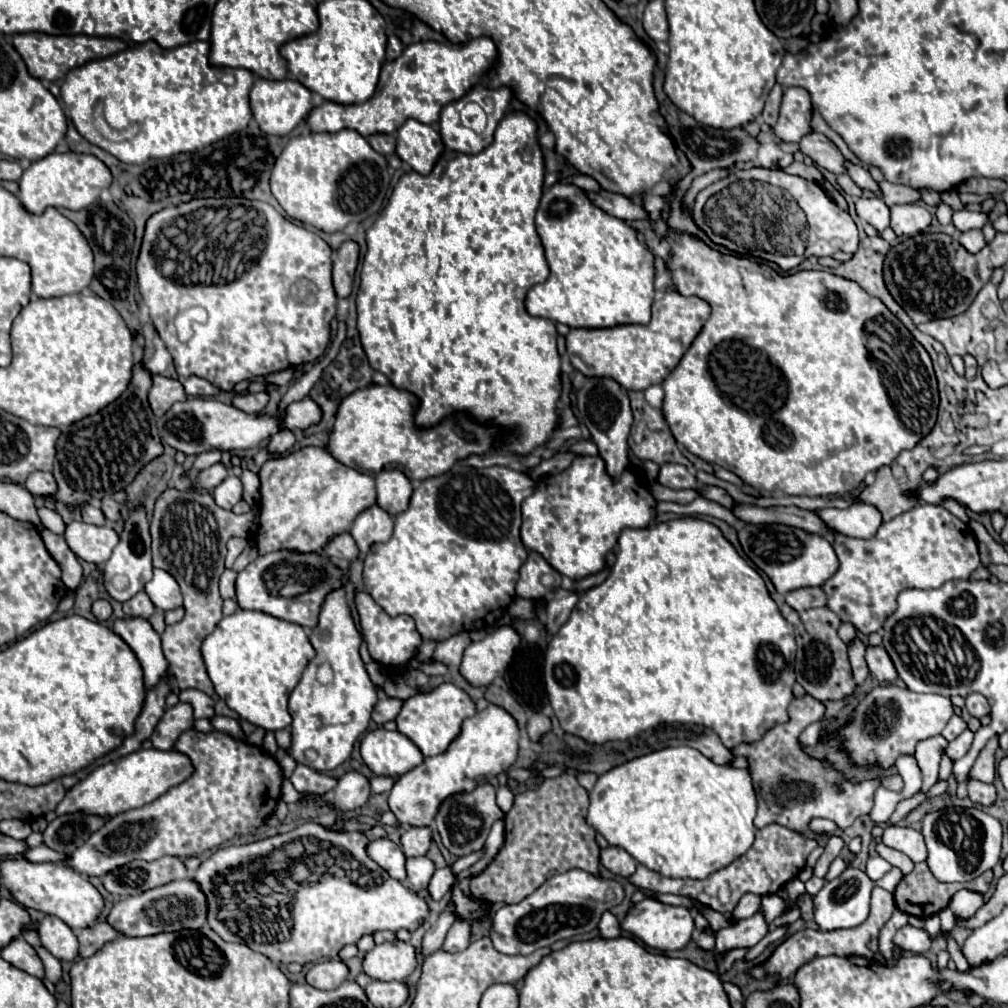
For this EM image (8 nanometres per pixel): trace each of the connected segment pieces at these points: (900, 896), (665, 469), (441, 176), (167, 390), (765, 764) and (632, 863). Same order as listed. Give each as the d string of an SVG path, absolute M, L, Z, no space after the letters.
M920 862L896 886L894 902L896 902L896 908L900 908L906 914L912 914L918 918L928 918L928 916L944 910L950 904L954 892L964 890L964 888L974 890L978 894L986 894L986 874L982 874L974 882L940 884L932 876L926 862Z
M664 464L658 474L658 482L662 486L680 490L680 488L696 488L698 480L696 476L682 464Z
M508 112L494 132L494 142L480 154L460 154L454 150L444 150L428 176L416 172L404 174L394 186L386 208L380 212L378 220L366 232L368 250L364 256L360 272L360 288L356 298L358 330L366 356L370 358L370 366L386 374L396 388L408 390L420 398L420 410L416 414L418 426L436 426L446 414L454 410L468 410L476 414L474 418L482 418L482 422L498 422L498 426L504 428L504 444L500 448L522 456L528 456L536 448L544 446L558 426L556 414L556 402L560 398L560 354L556 350L558 332L552 320L534 318L524 308L526 292L534 284L540 284L550 276L544 246L534 226L542 186L544 186L544 156L538 146L538 124L524 112Z
M158 374L152 376L152 388L148 392L148 402L150 402L150 408L156 418L166 414L166 410L174 402L180 402L180 400L186 400L186 392L184 392L180 380L164 378Z
M808 694L802 698L794 698L788 708L790 722L774 726L758 742L742 744L732 750L734 756L748 758L748 772L750 772L750 778L752 778L752 784L756 790L756 798L758 798L758 814L754 820L756 828L776 822L788 830L798 832L804 838L820 840L822 836L828 836L828 834L818 834L818 832L810 830L812 818L834 820L844 830L844 828L852 826L852 822L858 816L864 816L870 812L870 808L874 804L876 788L884 786L894 792L902 790L904 784L898 774L864 780L864 782L852 782L852 780L844 778L844 774L838 772L832 764L824 764L824 762L808 756L802 750L800 732L808 724L822 720L824 712L826 712L826 706Z
M608 846L600 850L600 864L608 868L612 874L622 876L622 878L628 878L636 870L636 860L628 852L616 846Z

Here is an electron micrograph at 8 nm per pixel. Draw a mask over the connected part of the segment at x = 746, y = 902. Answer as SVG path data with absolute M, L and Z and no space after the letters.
M746 894L746 896L742 896L742 900L738 902L738 906L734 908L734 918L736 918L736 920L750 918L758 908L760 908L760 898L756 896L756 900L754 900L752 894Z

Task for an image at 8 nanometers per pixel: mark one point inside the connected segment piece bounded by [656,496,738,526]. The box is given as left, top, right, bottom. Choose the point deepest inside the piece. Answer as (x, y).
(701, 506)

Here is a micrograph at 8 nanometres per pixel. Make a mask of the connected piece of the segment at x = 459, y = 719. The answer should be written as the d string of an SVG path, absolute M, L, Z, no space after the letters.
M440 684L428 694L416 694L408 698L396 718L396 724L398 724L398 732L408 736L424 756L438 756L444 754L452 744L452 740L460 734L464 718L474 714L476 714L476 706L464 690L460 690L454 684Z

